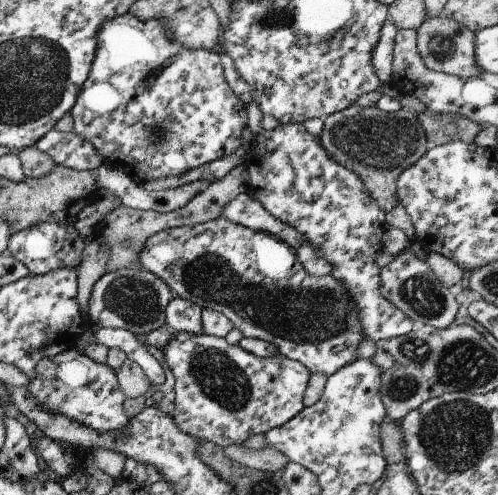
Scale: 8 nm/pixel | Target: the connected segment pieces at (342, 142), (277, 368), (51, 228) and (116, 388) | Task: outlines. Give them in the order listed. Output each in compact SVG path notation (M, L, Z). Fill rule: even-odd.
M354 103L346 108L346 112L337 112L324 118L319 140L339 163L357 173L378 208L386 213L399 204L398 177L428 151L425 130L417 116L407 108L382 112L377 107L360 108L360 105Z
M176 331L172 333L172 336L174 336L174 338L168 342L168 346L163 350L167 366L170 367L175 378L175 400L172 416L177 424L191 436L196 436L204 441L214 441L218 446L223 447L230 445L243 445L250 436L265 434L265 432L272 431L273 428L281 427L302 411L302 394L304 394L304 390L306 390L306 384L308 384L310 372L308 372L309 368L306 368L306 365L302 364L301 361L286 358L286 356L282 356L282 354L279 353L270 358L258 357L254 353L246 352L246 349L243 349L239 344L229 344L225 338L210 336L204 332L198 334L198 336L194 336L194 334Z
M45 222L38 224L37 227L26 228L20 232L13 233L9 240L9 247L3 252L6 256L13 256L22 264L29 267L32 274L43 275L59 268L79 268L82 262L82 253L86 239L74 226L64 226L64 224L52 224Z
M76 348L68 349L57 355L45 353L37 366L37 378L29 380L27 388L30 396L58 414L68 416L70 420L86 424L98 432L110 432L124 428L129 418L124 412L125 393L122 392L115 369L100 364Z

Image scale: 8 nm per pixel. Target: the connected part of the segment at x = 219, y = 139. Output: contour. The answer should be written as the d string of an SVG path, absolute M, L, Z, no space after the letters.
M132 12L114 17L110 20L110 24L106 24L106 28L102 28L102 36L98 36L98 60L93 60L89 78L86 79L84 90L81 91L80 98L76 100L71 114L74 119L73 132L84 140L90 141L90 144L94 144L96 152L104 160L104 165L109 165L124 172L137 183L168 178L168 176L181 176L189 170L200 168L200 166L210 164L218 158L226 158L226 156L234 154L242 146L241 138L249 122L247 108L224 79L224 72L220 64L220 53L204 48L190 49L183 46L180 41L174 40L173 29L170 28L169 21L156 20L156 18L142 21L139 17L134 16Z

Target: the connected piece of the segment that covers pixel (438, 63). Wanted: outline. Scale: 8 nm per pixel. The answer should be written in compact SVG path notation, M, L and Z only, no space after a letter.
M444 16L430 18L423 22L418 28L418 52L422 56L424 64L433 71L456 75L462 79L474 78L482 74L476 66L476 42L475 33L469 28L464 28L458 22L450 20Z

